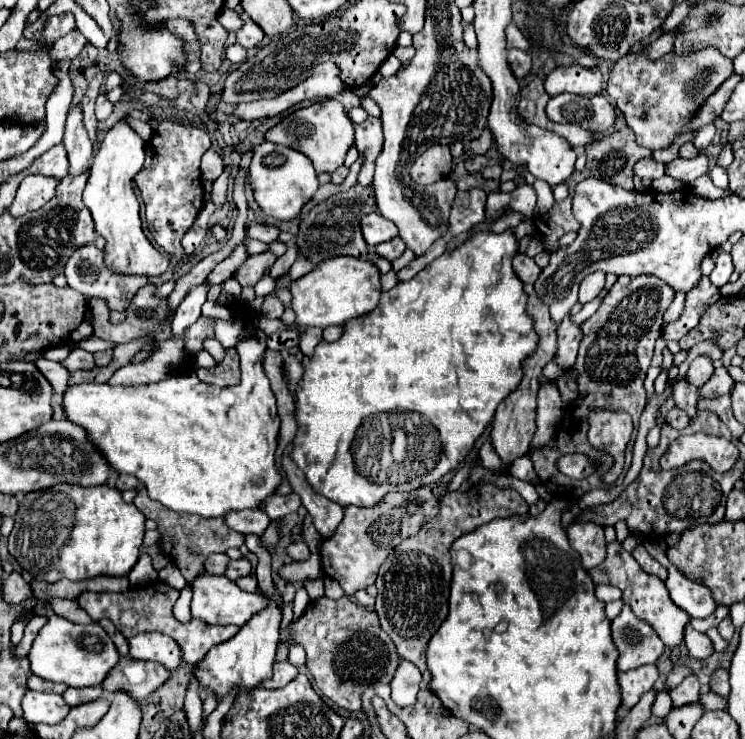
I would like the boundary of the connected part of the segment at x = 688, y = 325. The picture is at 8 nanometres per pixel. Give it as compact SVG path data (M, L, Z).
M703 277L699 281L699 285L687 293L683 313L677 321L671 323L671 335L663 335L663 341L679 343L679 339L683 335L687 335L691 329L697 327L703 311L707 311L707 307L715 305L719 301L719 297L721 297L721 291L709 281L709 277Z

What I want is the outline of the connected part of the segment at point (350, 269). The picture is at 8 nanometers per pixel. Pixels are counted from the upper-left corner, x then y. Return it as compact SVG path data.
M337 257L319 263L311 273L291 283L293 303L291 309L297 315L295 325L299 327L331 327L343 325L351 319L369 315L381 299L381 275L371 261L355 257Z

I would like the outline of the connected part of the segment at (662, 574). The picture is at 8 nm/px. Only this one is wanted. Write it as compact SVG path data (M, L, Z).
M641 543L633 549L631 555L635 557L635 561L641 565L641 569L643 569L645 573L649 573L649 575L657 575L661 581L667 579L667 569L665 569L661 563L657 563L657 561L645 551L645 547L643 547Z

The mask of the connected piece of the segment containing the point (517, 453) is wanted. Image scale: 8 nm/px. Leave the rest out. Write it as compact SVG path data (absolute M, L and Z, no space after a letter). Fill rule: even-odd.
M525 284L524 291L529 295L529 305L527 305L527 311L529 315L535 319L535 331L539 331L539 347L537 351L523 363L523 369L525 369L525 377L519 385L519 389L509 395L499 407L497 407L497 413L495 413L495 419L491 423L491 445L495 449L495 453L507 461L507 463L513 463L517 457L523 457L527 455L529 451L529 443L537 431L537 425L535 425L535 411L537 411L537 393L541 389L541 379L543 379L543 367L555 359L555 351L557 351L557 325L555 321L551 319L549 311L547 311L547 305L543 303L543 299L539 299L539 295L535 295L535 289L533 284Z

